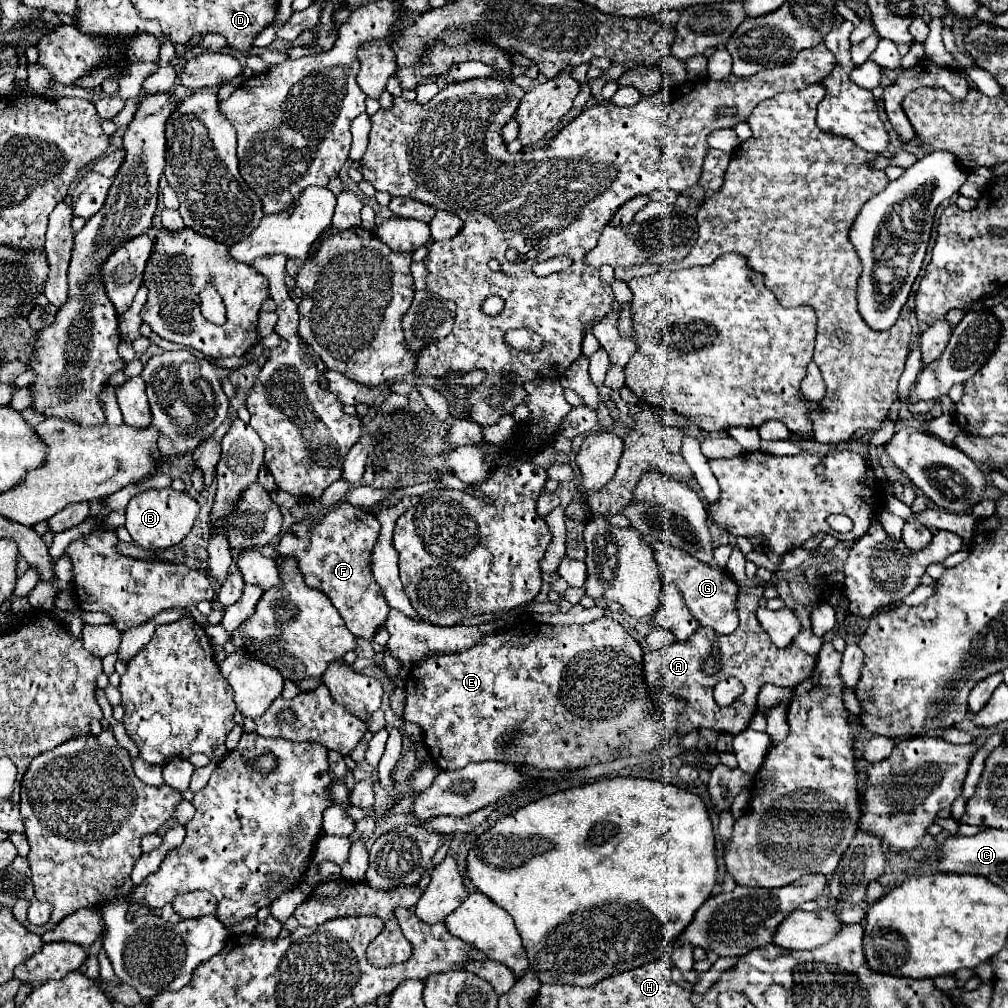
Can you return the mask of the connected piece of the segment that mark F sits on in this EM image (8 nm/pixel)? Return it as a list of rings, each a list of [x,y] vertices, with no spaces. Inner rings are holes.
[[[347,500],[333,506],[321,518],[305,516],[301,522],[295,522],[287,534],[275,544],[279,560],[295,558],[297,568],[303,574],[303,580],[309,588],[321,590],[339,610],[347,628],[365,640],[373,640],[375,632],[385,626],[389,606],[377,582],[373,582],[371,570],[371,548],[379,534],[379,522],[373,512],[351,506]]]

